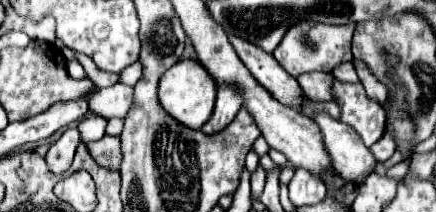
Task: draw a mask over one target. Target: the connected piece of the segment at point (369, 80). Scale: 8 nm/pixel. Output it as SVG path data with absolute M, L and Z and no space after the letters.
M353 59L355 70L359 80L365 87L365 91L371 99L376 100L380 104L384 104L388 97L388 90L370 71L368 66L361 60Z

